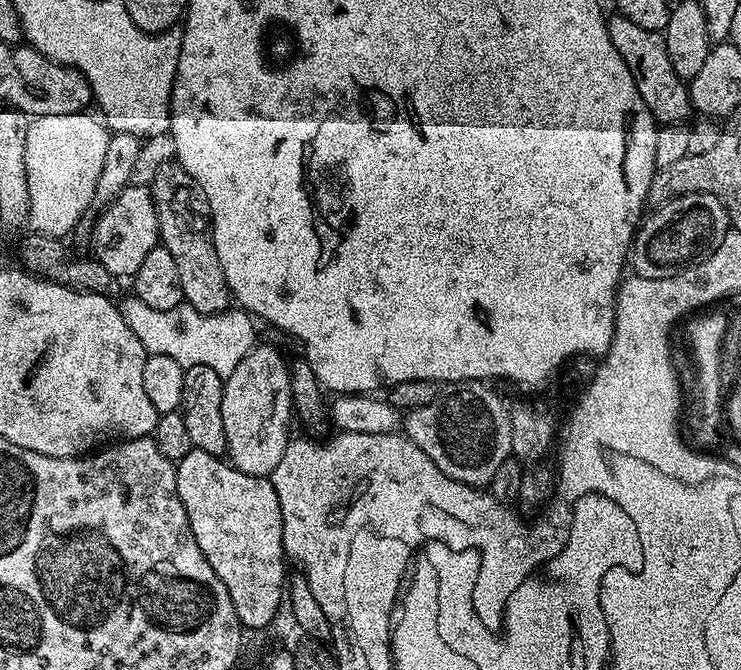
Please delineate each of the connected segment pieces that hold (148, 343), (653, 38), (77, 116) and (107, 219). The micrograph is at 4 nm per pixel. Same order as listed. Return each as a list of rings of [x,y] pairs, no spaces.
[[[128,294],[124,301],[119,301],[118,307],[126,326],[134,330],[134,338],[142,342],[148,356],[174,358],[174,362],[178,362],[183,368],[210,366],[214,374],[227,377],[234,373],[234,368],[258,344],[257,325],[253,317],[243,310],[202,314],[187,302],[174,310],[154,310],[154,306],[146,306],[146,302],[142,302],[134,294]]]
[[[619,14],[609,15],[607,22],[610,42],[614,50],[622,54],[628,67],[628,76],[634,78],[636,92],[642,94],[642,102],[656,119],[657,125],[681,123],[685,119],[683,116],[690,112],[688,84],[674,70],[668,53],[669,41],[661,33],[642,30],[642,26]]]
[[[87,111],[71,112],[70,114],[54,114],[53,116],[37,116],[29,123],[28,133],[26,134],[26,182],[30,186],[30,210],[28,211],[28,224],[31,231],[41,232],[47,236],[55,236],[57,238],[67,237],[67,232],[79,222],[84,216],[87,208],[93,207],[92,199],[96,193],[98,186],[98,178],[102,174],[102,164],[106,162],[106,146],[110,135],[109,129],[106,127],[103,119],[88,116]]]
[[[133,182],[127,188],[122,190],[122,194],[118,194],[118,198],[112,201],[107,208],[99,213],[100,217],[96,220],[96,229],[92,232],[92,248],[94,258],[98,262],[102,262],[102,266],[106,266],[106,270],[110,270],[113,278],[131,278],[135,276],[138,266],[142,266],[142,262],[146,259],[146,254],[150,254],[150,250],[154,250],[160,244],[160,231],[158,230],[158,214],[156,213],[156,203],[152,197],[151,187],[144,188],[139,182]]]

